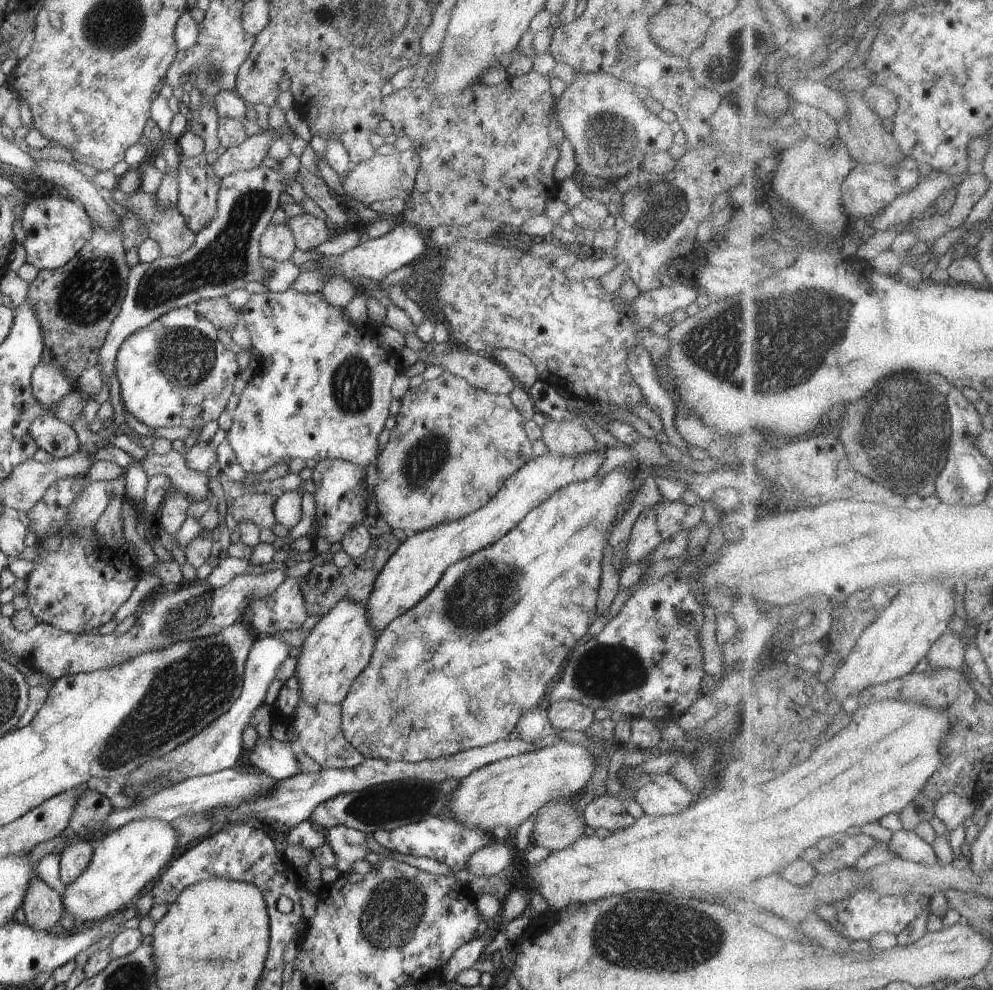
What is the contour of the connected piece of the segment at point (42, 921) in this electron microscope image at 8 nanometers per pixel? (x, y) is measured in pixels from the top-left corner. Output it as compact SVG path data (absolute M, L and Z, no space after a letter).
M40 877L33 878L22 901L26 925L39 931L48 931L64 916L61 894L50 888Z

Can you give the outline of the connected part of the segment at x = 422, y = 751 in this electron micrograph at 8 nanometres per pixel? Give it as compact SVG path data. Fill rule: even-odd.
M634 464L615 468L604 476L590 477L584 482L575 482L557 490L547 501L528 512L512 530L500 540L492 543L476 554L450 565L438 584L408 612L389 622L377 636L368 666L354 679L346 698L340 706L342 711L341 727L347 741L365 759L386 759L419 763L424 759L437 759L450 756L474 747L483 747L500 739L506 739L514 730L520 717L539 706L546 699L552 678L556 676L560 664L567 660L576 642L587 633L588 627L597 618L598 589L602 574L602 559L611 526L630 505L633 495L634 478L642 475Z

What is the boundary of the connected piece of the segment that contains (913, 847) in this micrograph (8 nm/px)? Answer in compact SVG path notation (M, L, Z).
M902 829L895 833L891 849L898 857L934 866L939 863L939 856L933 844L927 843L916 831Z

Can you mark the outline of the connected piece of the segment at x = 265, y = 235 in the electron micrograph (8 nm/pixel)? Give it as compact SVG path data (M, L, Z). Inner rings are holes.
M284 222L281 224L270 223L259 238L259 247L262 255L278 262L290 260L290 256L297 248L294 233Z

